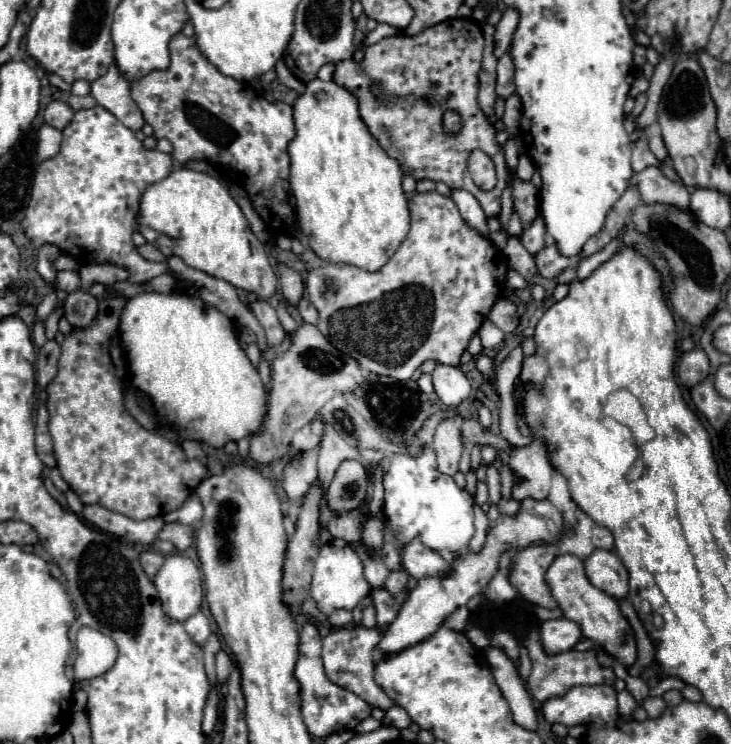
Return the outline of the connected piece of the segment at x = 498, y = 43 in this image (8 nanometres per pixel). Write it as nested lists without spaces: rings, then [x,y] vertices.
[[[507,8],[495,32],[495,56],[497,58],[501,58],[509,50],[517,24],[519,24],[519,12],[515,8]]]

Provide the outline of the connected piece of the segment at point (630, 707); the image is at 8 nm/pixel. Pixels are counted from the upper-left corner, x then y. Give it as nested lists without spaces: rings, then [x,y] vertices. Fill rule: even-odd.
[[[623,690],[623,692],[617,694],[617,700],[619,700],[619,712],[621,712],[623,716],[631,718],[633,710],[637,707],[635,699],[631,694],[627,694],[627,690]]]

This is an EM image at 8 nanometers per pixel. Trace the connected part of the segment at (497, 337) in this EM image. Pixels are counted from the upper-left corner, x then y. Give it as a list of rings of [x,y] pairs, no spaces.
[[[489,320],[483,322],[479,336],[481,336],[483,348],[499,348],[503,344],[503,332],[495,324],[491,324]]]

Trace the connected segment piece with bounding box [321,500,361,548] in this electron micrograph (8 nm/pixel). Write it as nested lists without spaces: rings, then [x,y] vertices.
[[[321,502],[321,526],[329,528],[333,538],[347,540],[353,548],[361,546],[361,524],[359,524],[359,510],[353,510],[345,516],[333,516],[327,508],[327,502]]]

